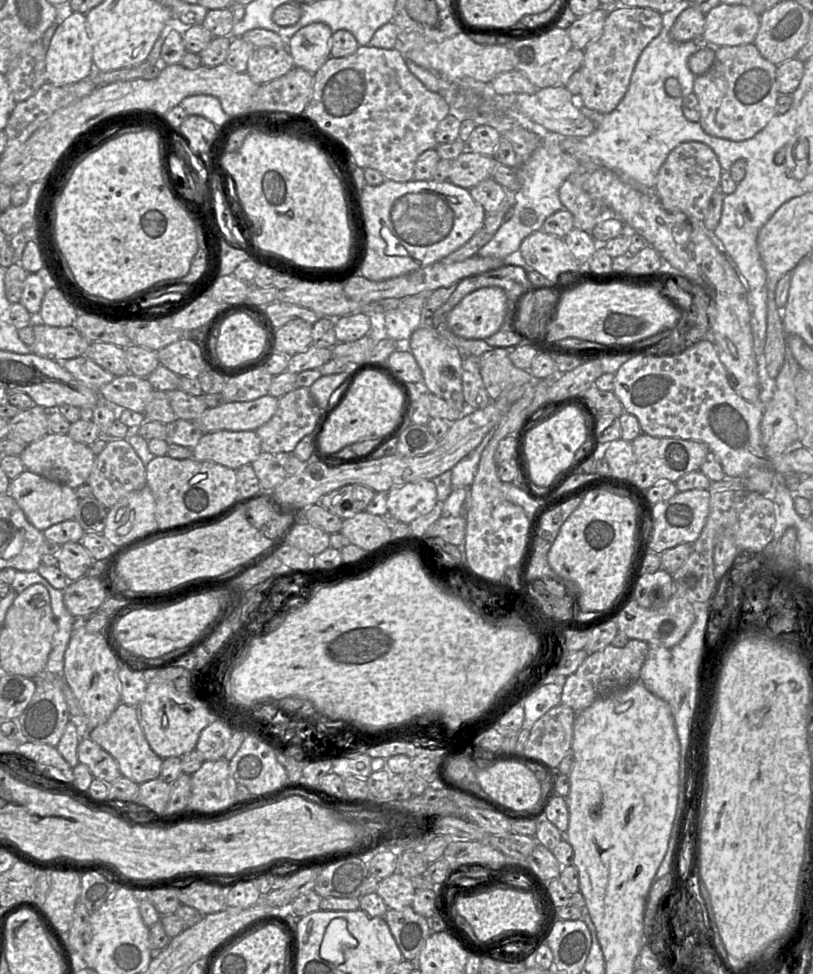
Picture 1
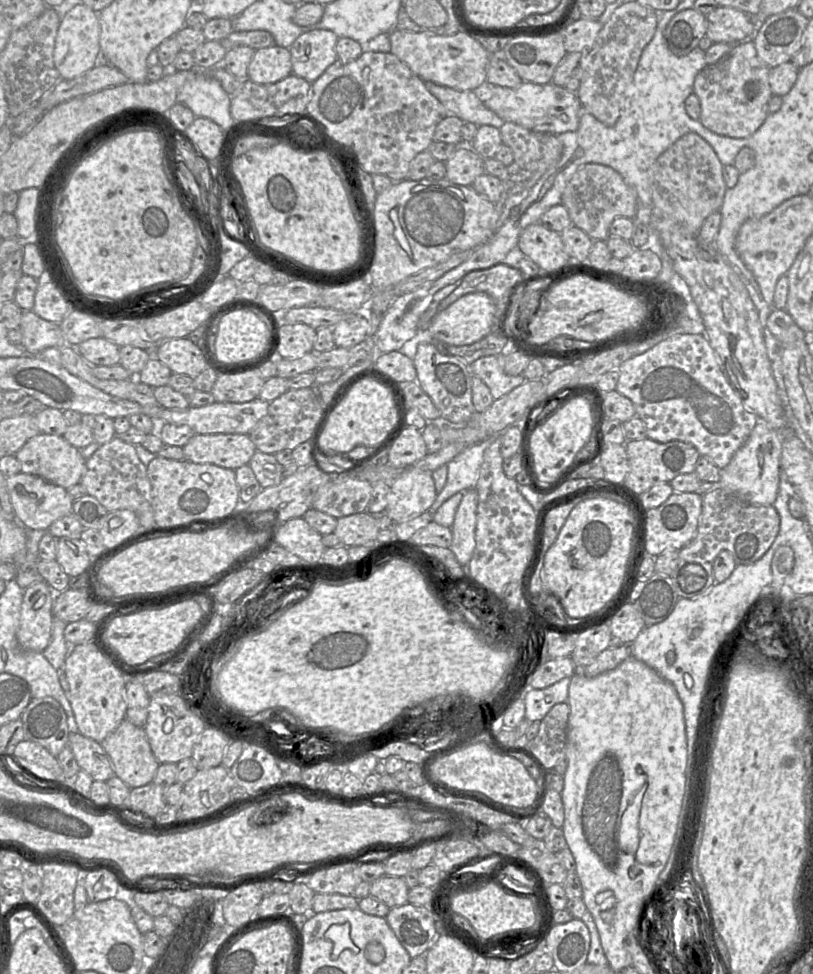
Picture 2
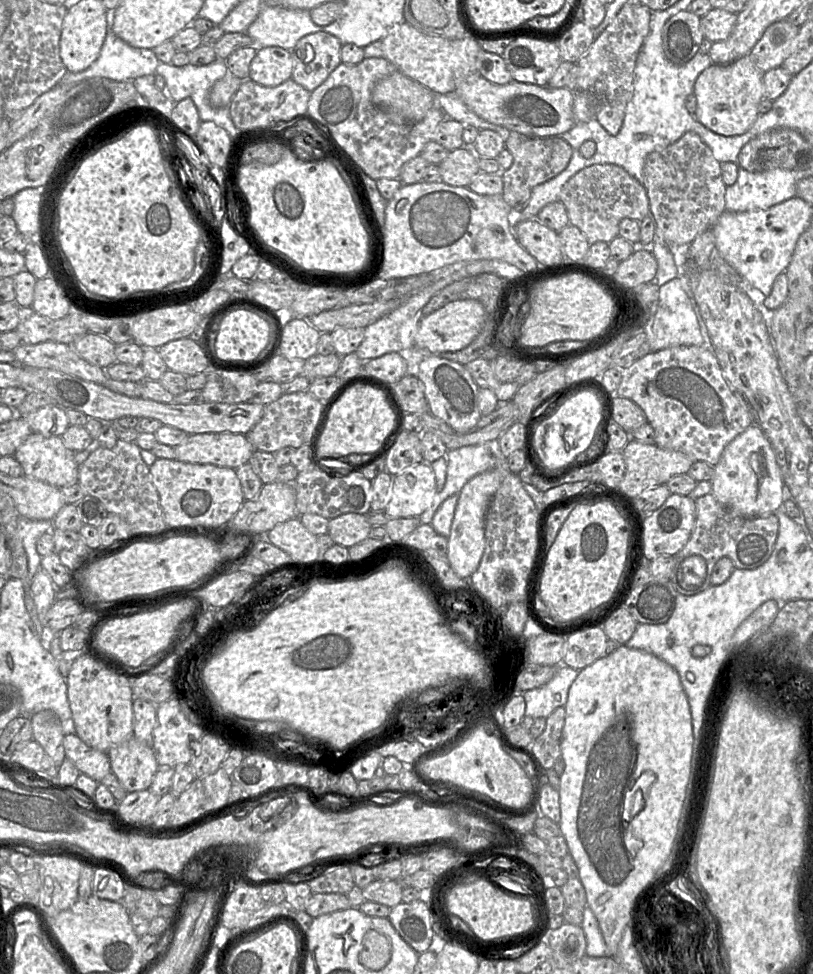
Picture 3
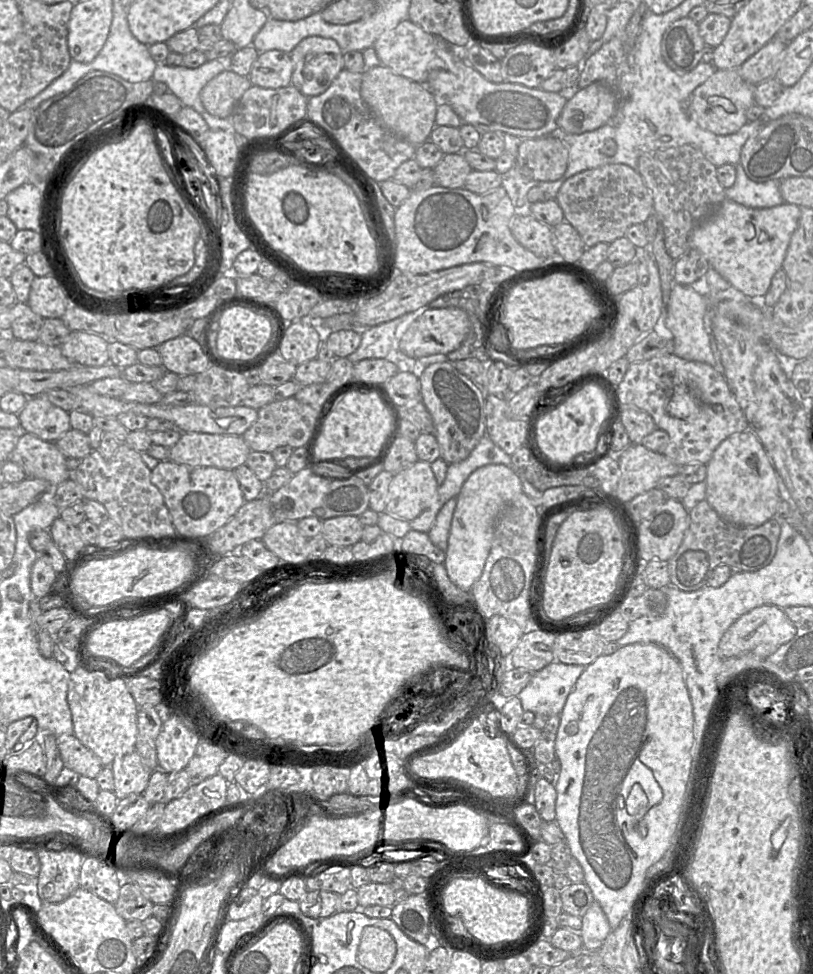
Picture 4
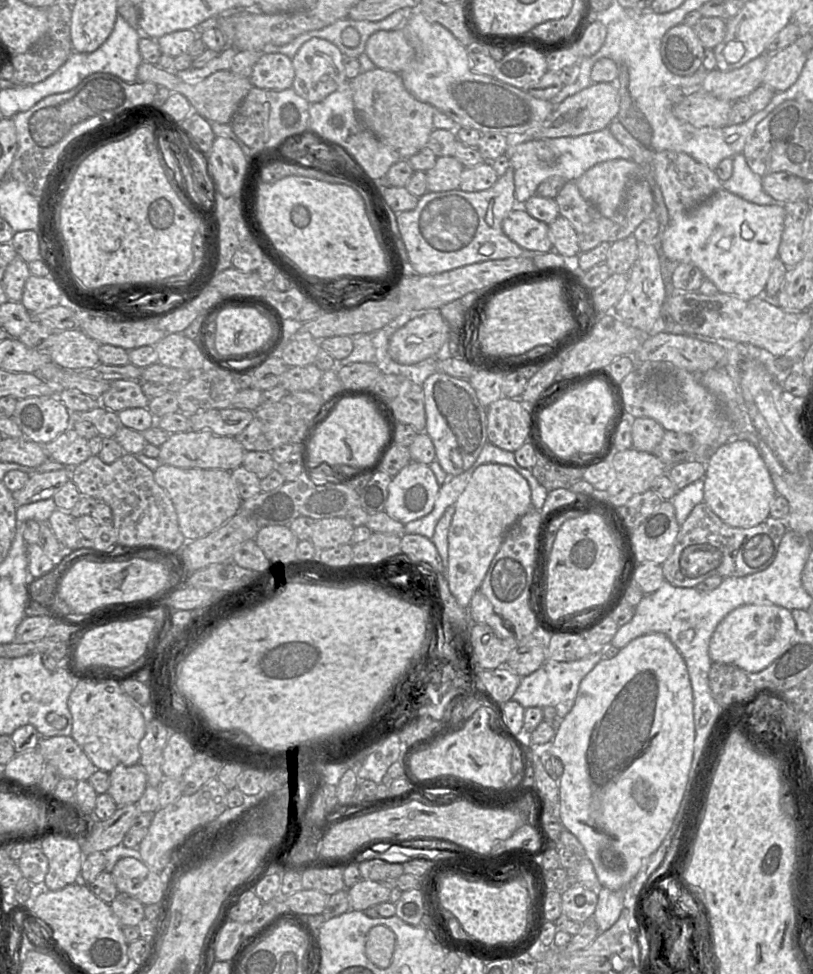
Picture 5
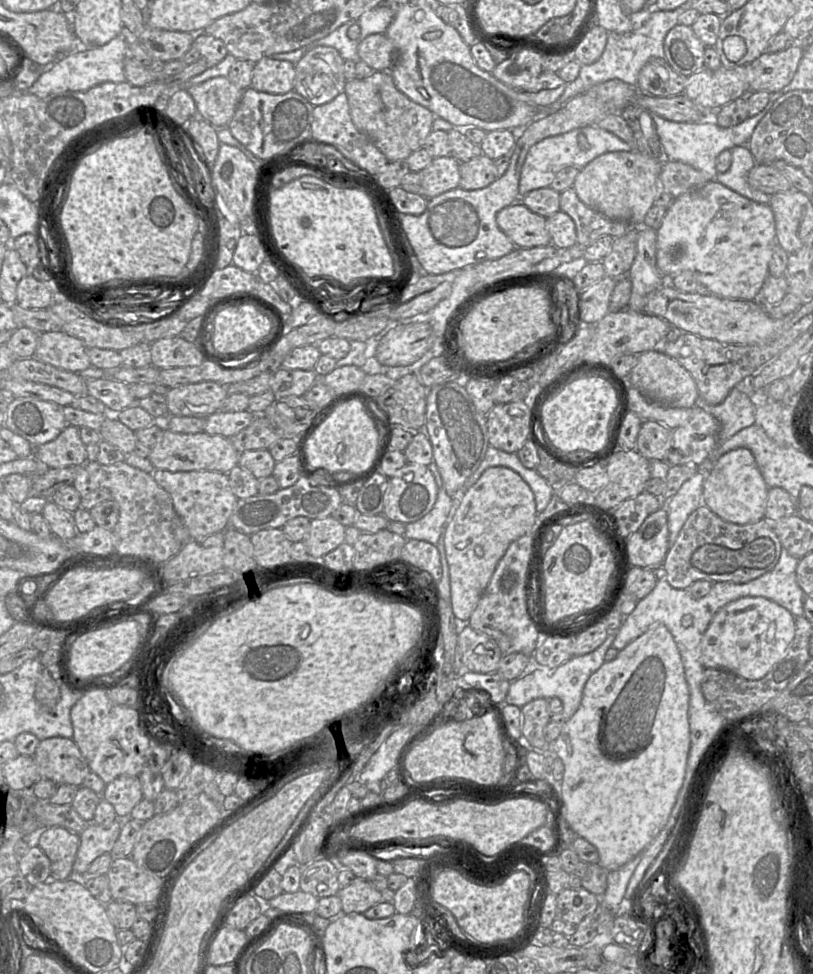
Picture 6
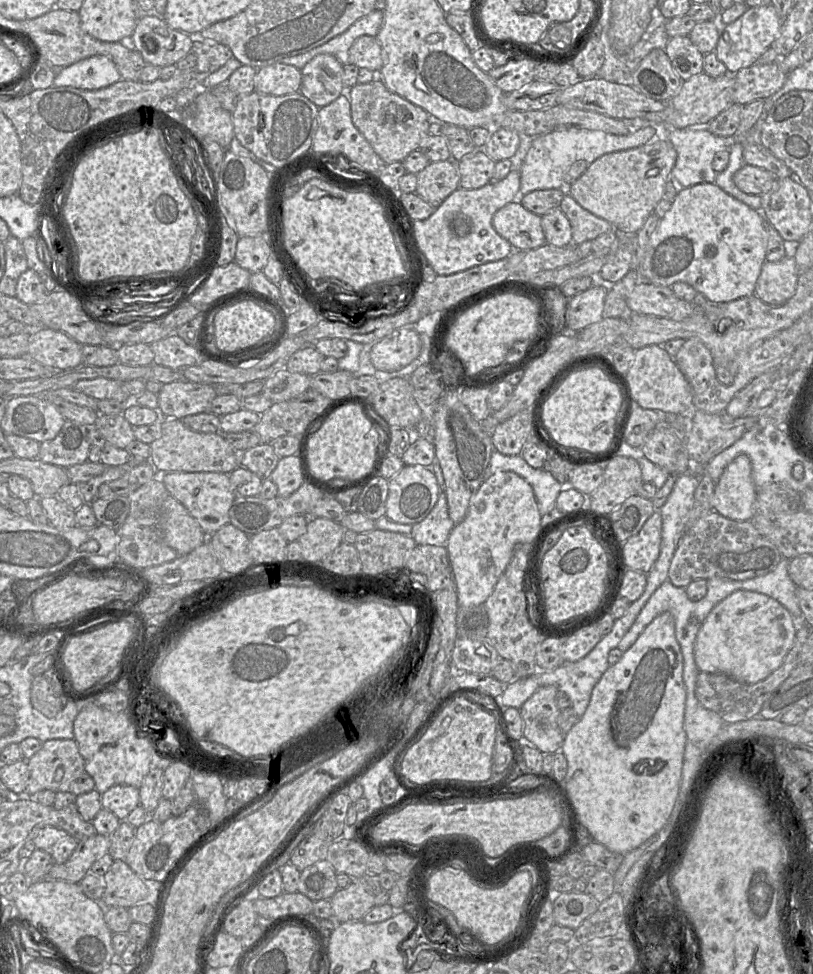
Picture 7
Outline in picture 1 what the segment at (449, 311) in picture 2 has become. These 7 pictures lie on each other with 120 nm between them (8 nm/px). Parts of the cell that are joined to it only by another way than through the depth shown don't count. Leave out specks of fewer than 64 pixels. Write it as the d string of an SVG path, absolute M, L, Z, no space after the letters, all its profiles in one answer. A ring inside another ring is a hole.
M484 287L466 295L447 315L447 326L465 339L483 339L495 334L507 313L508 298L500 287Z

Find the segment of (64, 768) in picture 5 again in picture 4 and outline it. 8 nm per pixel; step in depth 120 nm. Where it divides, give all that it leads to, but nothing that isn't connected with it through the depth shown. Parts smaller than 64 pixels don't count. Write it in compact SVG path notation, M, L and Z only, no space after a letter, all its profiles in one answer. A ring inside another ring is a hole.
M74 734L57 736L57 746L61 754L64 767L79 775L96 778L104 767L99 758Z

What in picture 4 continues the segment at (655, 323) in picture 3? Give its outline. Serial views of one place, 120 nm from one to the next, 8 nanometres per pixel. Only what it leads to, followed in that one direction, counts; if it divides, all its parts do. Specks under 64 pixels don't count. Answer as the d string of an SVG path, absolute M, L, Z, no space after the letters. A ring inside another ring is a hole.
M674 283L666 307L665 327L673 335L673 353L680 358L715 365L709 335L704 329L703 318L710 307L707 295L702 295L691 285Z

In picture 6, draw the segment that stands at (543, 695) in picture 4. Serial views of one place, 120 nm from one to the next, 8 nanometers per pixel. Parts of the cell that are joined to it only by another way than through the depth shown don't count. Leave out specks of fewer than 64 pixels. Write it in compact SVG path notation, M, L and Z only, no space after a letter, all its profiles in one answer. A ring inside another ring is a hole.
M608 632L604 642L594 651L580 656L572 656L569 660L555 668L537 666L532 662L531 668L524 675L514 681L510 681L505 703L522 708L537 698L550 699L557 697L563 704L563 716L565 719L570 719L580 706L583 689L587 680L605 662L605 653L611 647L615 636L616 632Z

